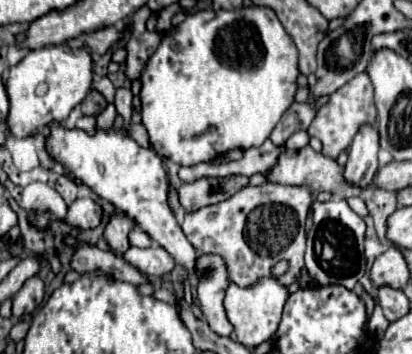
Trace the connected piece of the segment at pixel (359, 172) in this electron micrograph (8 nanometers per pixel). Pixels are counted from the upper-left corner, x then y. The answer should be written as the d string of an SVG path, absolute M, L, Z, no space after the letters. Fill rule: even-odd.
M364 125L354 137L348 155L350 157L348 157L346 173L344 173L346 183L366 189L378 171L378 131L376 127Z

